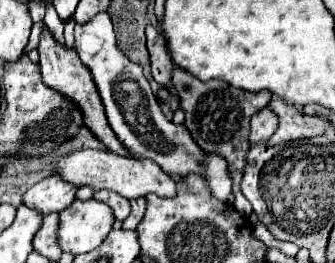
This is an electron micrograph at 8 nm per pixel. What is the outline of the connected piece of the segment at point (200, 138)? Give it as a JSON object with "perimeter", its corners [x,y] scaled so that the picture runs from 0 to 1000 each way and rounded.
{"perimeter":[[[516,251],[516,335],[540,373],[540,411],[552,418],[552,479],[564,487],[582,540],[612,578],[642,578],[678,601],[696,662],[696,738],[701,738],[696,783],[719,821],[737,829],[749,814],[749,776],[719,730],[719,684],[725,684],[725,646],[731,646],[737,578],[743,578],[743,456],[767,418],[803,395],[809,350],[791,350],[791,342],[725,350],[660,304],[600,312],[600,304],[582,304],[582,289],[570,289],[564,274],[546,274],[546,259],[534,251]]]}

